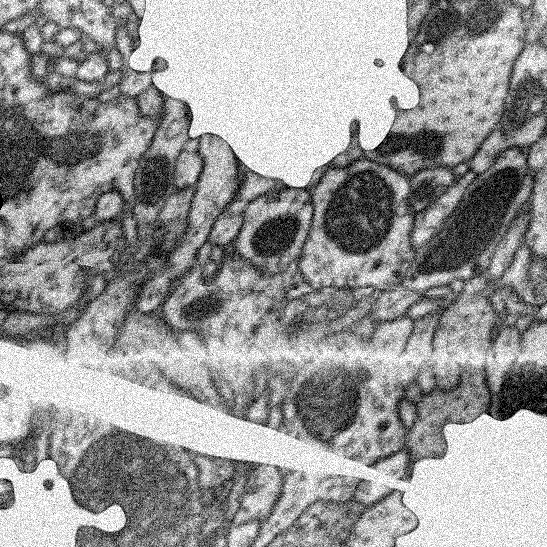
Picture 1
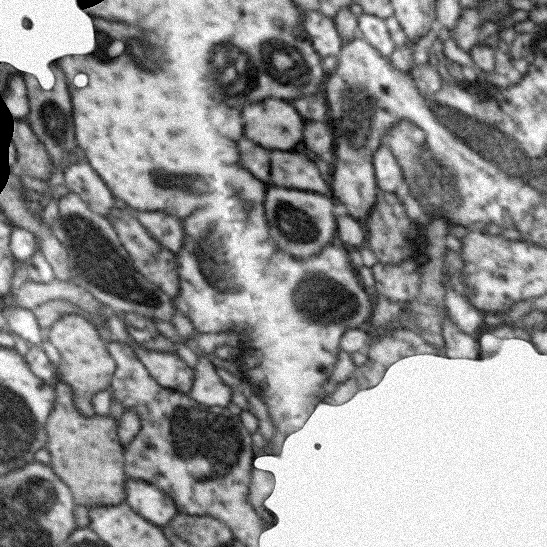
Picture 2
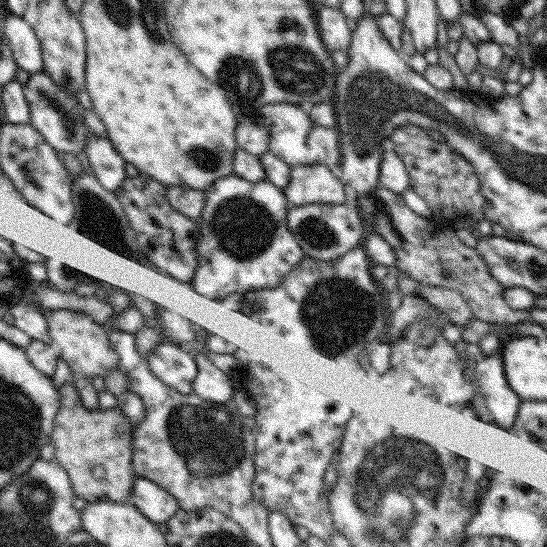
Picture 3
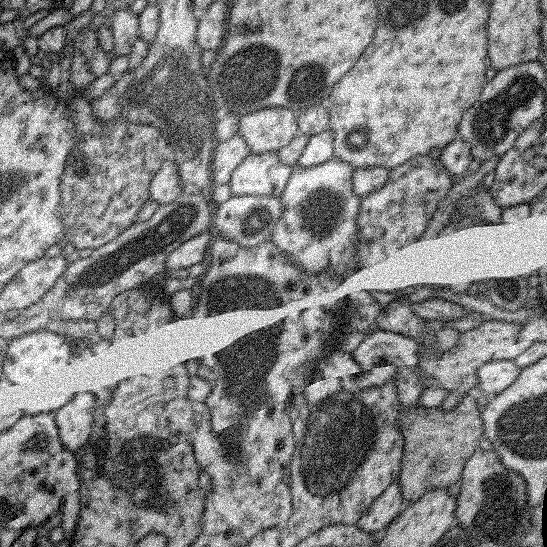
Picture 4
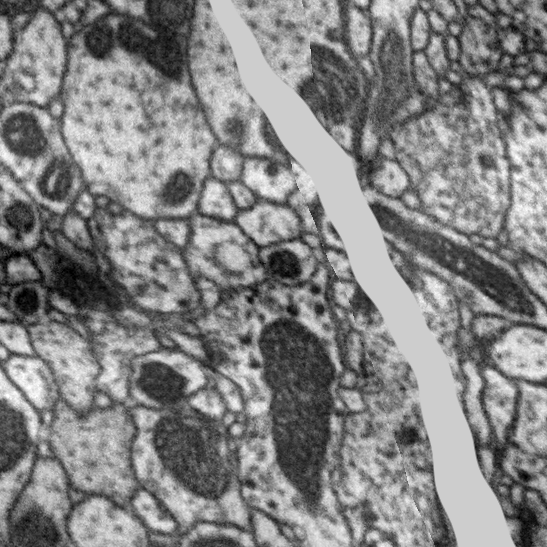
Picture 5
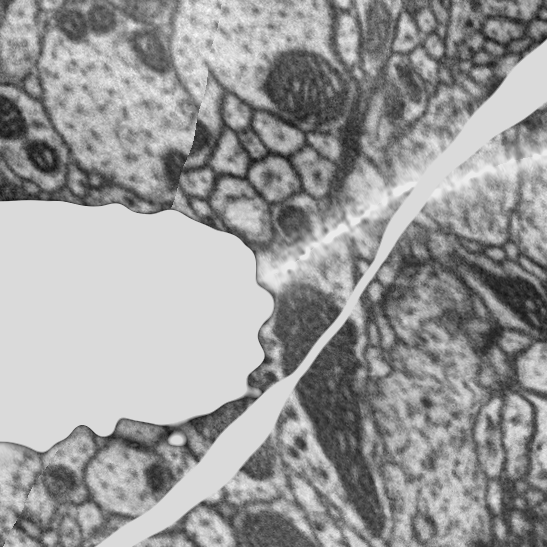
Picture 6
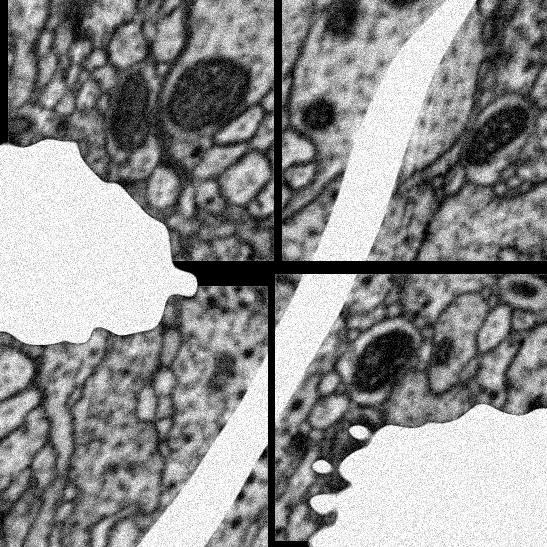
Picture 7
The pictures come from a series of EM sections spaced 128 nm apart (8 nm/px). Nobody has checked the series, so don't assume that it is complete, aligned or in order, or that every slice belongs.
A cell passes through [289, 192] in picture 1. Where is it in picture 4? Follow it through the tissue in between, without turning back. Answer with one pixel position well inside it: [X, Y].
[248, 220]

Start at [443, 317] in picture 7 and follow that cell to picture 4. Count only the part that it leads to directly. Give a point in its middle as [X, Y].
[452, 368]

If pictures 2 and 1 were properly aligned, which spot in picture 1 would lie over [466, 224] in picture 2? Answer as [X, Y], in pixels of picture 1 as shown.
[106, 227]

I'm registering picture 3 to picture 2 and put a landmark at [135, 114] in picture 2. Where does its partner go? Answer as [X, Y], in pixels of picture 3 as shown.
[144, 85]

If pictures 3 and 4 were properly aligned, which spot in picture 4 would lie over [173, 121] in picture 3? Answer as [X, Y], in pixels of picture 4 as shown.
[394, 104]

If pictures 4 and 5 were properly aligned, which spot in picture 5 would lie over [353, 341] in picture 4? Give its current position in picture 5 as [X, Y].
[198, 363]

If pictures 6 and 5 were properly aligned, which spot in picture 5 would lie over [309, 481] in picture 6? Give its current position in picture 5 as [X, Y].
[266, 504]

